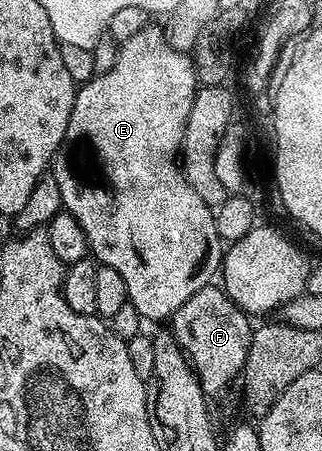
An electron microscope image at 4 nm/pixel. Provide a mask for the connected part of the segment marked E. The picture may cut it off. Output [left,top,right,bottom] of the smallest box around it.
[54,24,226,322]

